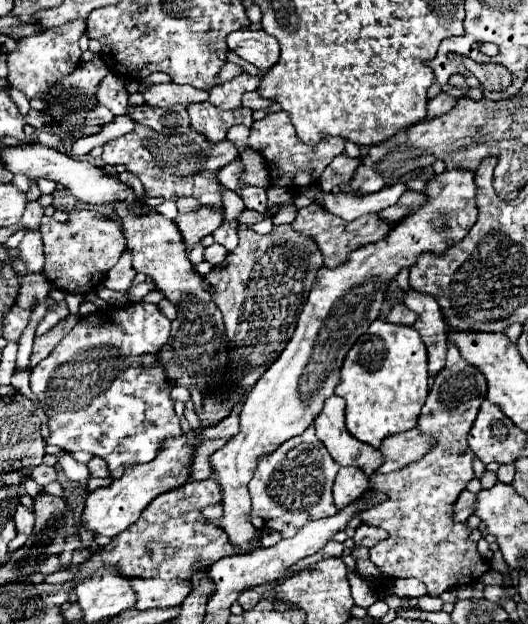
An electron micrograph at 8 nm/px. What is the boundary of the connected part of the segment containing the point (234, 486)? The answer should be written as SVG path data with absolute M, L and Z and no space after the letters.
M452 169L452 171L444 171L442 175L434 175L426 183L424 193L430 197L430 201L422 209L414 211L412 215L408 215L400 223L396 223L394 229L382 241L356 249L348 257L348 261L342 263L336 269L320 267L316 271L318 289L310 291L306 305L304 305L304 309L298 317L296 331L294 331L292 339L288 341L288 345L280 353L280 357L268 367L268 371L258 379L258 383L246 395L246 401L244 401L242 411L240 411L240 431L238 431L238 435L228 439L228 443L222 449L212 453L210 465L212 465L212 471L214 471L214 479L222 487L224 515L209 522L222 527L228 533L230 541L240 545L242 553L256 549L256 539L258 539L258 531L250 525L250 495L248 495L248 481L252 479L252 475L256 471L258 459L272 453L272 449L278 449L284 441L304 433L304 429L308 429L312 425L312 421L318 417L318 413L322 411L324 401L330 395L334 395L334 387L340 381L340 367L342 367L342 361L344 361L348 349L368 329L368 325L380 315L384 293L386 293L390 281L396 277L396 273L402 267L412 267L420 253L426 253L426 251L442 253L448 247L448 241L450 243L460 241L478 217L478 209L476 209L476 201L474 201L476 185L474 185L474 173L472 171L454 171Z

